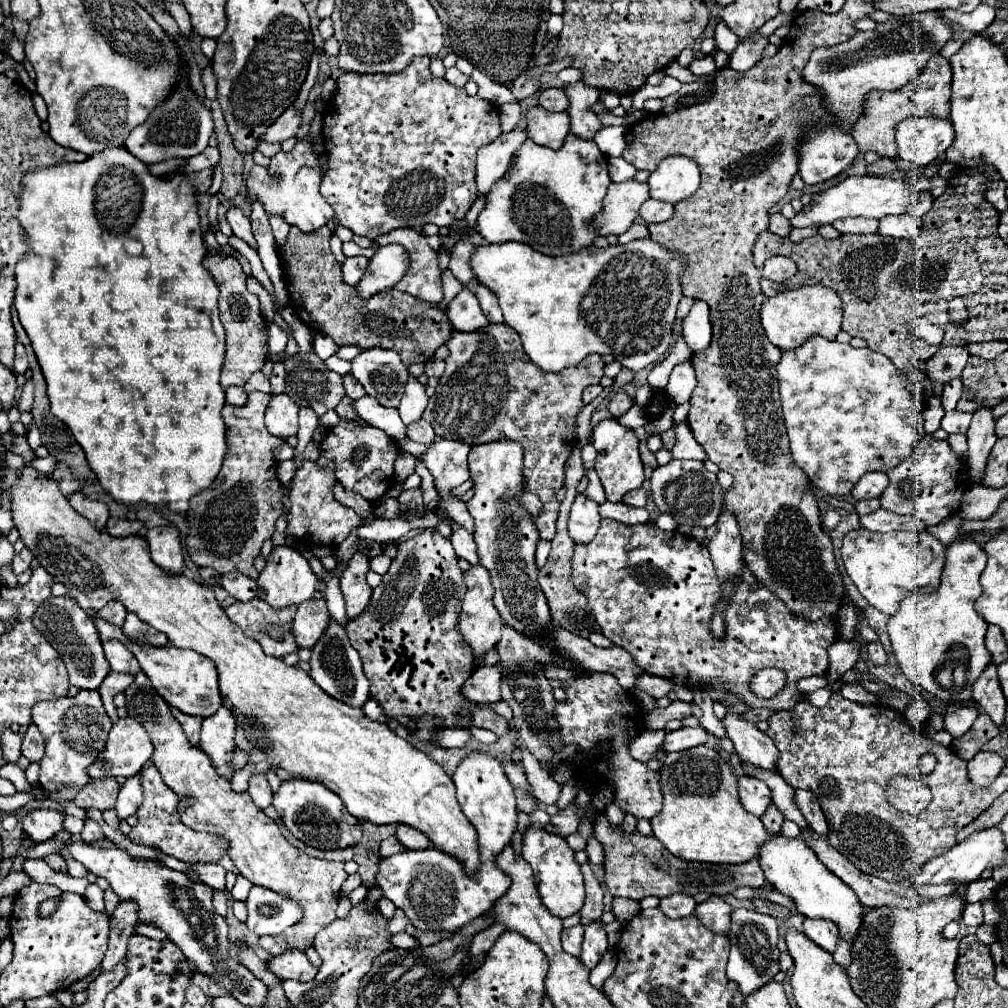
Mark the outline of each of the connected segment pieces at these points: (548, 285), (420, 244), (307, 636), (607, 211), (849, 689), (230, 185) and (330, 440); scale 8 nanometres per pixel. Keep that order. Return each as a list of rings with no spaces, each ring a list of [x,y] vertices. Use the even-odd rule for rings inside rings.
[[[635,240],[625,246],[589,248],[567,256],[545,256],[521,242],[479,244],[471,254],[471,270],[479,284],[487,286],[499,300],[505,324],[511,326],[523,342],[527,356],[545,372],[559,372],[579,364],[589,354],[613,354],[615,360],[639,372],[659,362],[673,344],[673,322],[681,294],[679,274],[685,260],[681,254],[667,252],[649,240]],[[603,272],[603,286],[595,286]]]
[[[397,228],[393,232],[375,238],[377,244],[401,244],[409,254],[409,268],[405,276],[395,284],[395,290],[409,292],[425,302],[439,304],[443,298],[441,272],[437,266],[437,252],[427,248],[425,236],[411,228]]]
[[[307,600],[297,606],[293,616],[293,636],[299,648],[313,648],[327,628],[329,612],[321,600]]]
[[[627,180],[619,184],[611,184],[607,190],[607,196],[603,198],[603,212],[595,220],[595,228],[601,236],[609,234],[623,234],[633,224],[641,204],[649,200],[649,184]]]
[[[845,684],[841,688],[841,696],[851,702],[857,702],[857,704],[875,704],[877,702],[877,696],[871,694],[869,690],[865,690],[861,684]]]
[[[217,100],[211,102],[211,112],[215,120],[215,134],[217,134],[217,148],[221,152],[221,168],[223,168],[223,182],[221,182],[221,194],[223,200],[229,202],[243,184],[243,156],[233,148],[231,134],[225,126],[221,106]]]
[[[341,420],[319,444],[319,452],[317,466],[327,468],[333,464],[339,484],[361,494],[365,500],[381,500],[383,494],[395,484],[393,462],[399,456],[399,448],[383,430],[375,426],[361,426],[353,420]]]

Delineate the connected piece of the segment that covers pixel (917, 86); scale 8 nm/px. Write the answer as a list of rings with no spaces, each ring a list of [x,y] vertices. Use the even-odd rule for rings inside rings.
[[[937,54],[927,62],[925,70],[899,92],[871,92],[871,96],[867,96],[865,114],[863,118],[859,118],[857,126],[853,128],[853,138],[861,152],[871,150],[871,152],[881,152],[881,156],[893,158],[897,156],[895,128],[901,120],[913,116],[949,118],[949,112],[951,112],[951,66],[947,58]]]

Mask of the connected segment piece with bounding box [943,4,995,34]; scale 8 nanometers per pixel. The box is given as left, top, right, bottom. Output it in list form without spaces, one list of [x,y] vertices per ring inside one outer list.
[[[979,4],[969,14],[963,14],[963,12],[957,12],[957,10],[945,10],[943,12],[943,18],[947,22],[951,22],[951,24],[959,24],[959,26],[963,26],[969,32],[979,34],[979,32],[983,32],[993,22],[995,19],[995,10],[991,6]]]

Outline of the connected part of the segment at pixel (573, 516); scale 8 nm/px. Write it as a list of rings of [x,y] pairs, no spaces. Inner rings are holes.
[[[577,494],[571,514],[569,514],[569,536],[575,544],[589,544],[595,534],[597,526],[601,522],[597,502],[591,502],[583,494]]]

